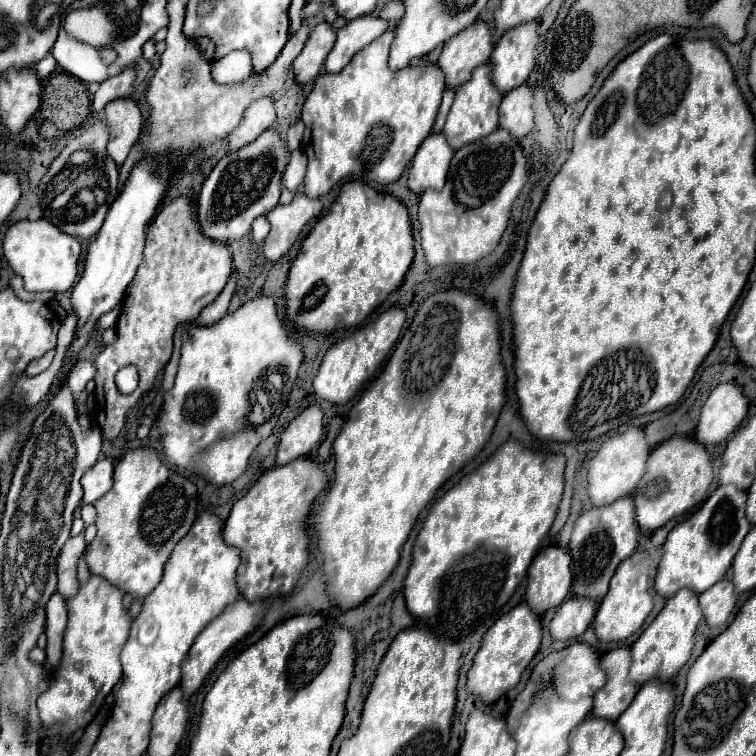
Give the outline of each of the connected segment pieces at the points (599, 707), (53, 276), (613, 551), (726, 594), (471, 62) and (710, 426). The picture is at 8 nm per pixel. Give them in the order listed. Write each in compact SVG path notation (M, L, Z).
M616 648L606 652L600 660L600 668L606 672L606 684L594 694L592 714L614 722L638 692L638 686L628 682L630 650Z
M44 218L12 224L4 236L2 250L12 270L24 278L24 288L30 292L66 292L76 282L80 242Z
M624 496L608 506L590 508L584 512L572 530L570 554L572 554L572 594L578 598L592 598L600 602L608 592L610 578L616 572L618 564L632 556L638 546L638 526L634 520L634 502L630 496Z
M720 580L700 594L700 608L710 628L726 624L734 606L736 606L736 594L730 580Z
M476 20L468 30L462 30L456 38L448 40L438 58L438 68L446 76L446 86L458 88L468 82L476 66L488 64L492 50L492 32L482 20Z
M718 384L700 412L696 440L700 444L720 444L742 424L746 414L748 400L742 388L736 384Z

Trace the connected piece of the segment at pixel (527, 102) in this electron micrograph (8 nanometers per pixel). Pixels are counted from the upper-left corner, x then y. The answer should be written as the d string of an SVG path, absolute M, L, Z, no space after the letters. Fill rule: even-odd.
M526 84L506 92L500 104L500 128L508 130L514 138L526 136L534 126L532 102L532 90Z

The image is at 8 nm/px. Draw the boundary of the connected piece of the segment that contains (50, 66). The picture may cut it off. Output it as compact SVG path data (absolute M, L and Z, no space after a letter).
M48 54L44 60L40 60L40 62L36 64L36 72L38 72L38 76L40 76L40 78L50 76L54 68L56 68L56 60L54 60L54 56L52 56L52 54Z

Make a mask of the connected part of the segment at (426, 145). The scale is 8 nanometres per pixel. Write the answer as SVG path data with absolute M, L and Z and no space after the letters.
M430 134L418 148L410 172L408 172L408 188L414 194L422 194L424 190L442 190L448 174L448 166L454 150L448 146L444 134Z

